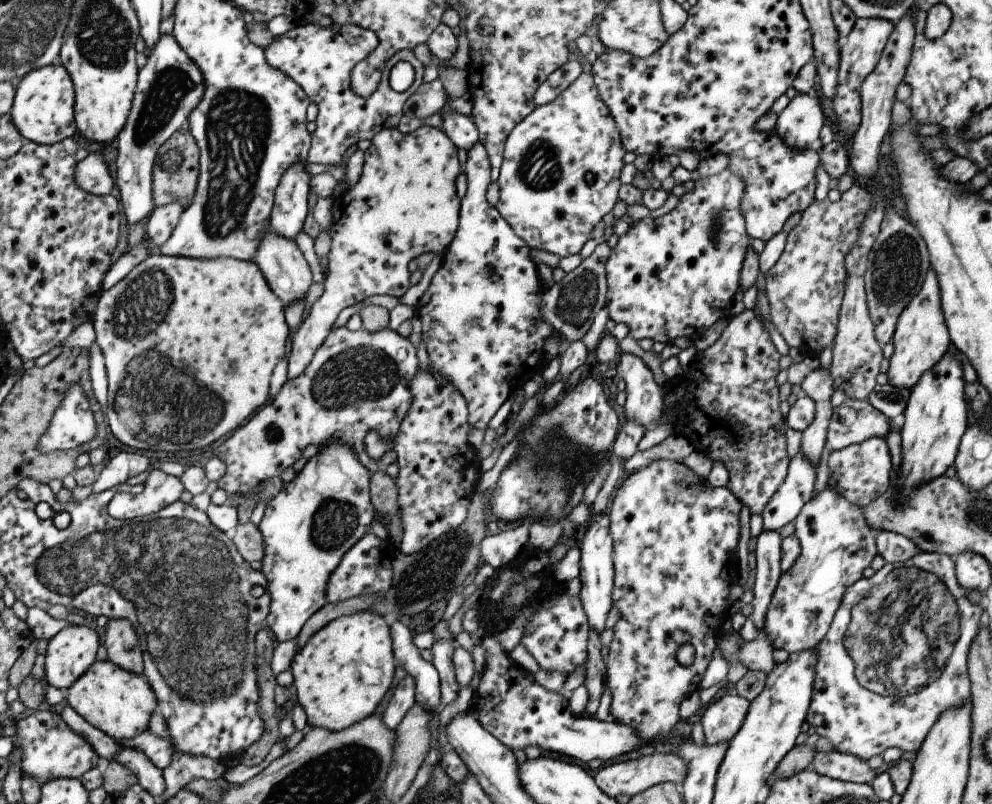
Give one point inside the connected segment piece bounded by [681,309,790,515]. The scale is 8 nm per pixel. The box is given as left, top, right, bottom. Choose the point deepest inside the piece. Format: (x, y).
(737, 375)

